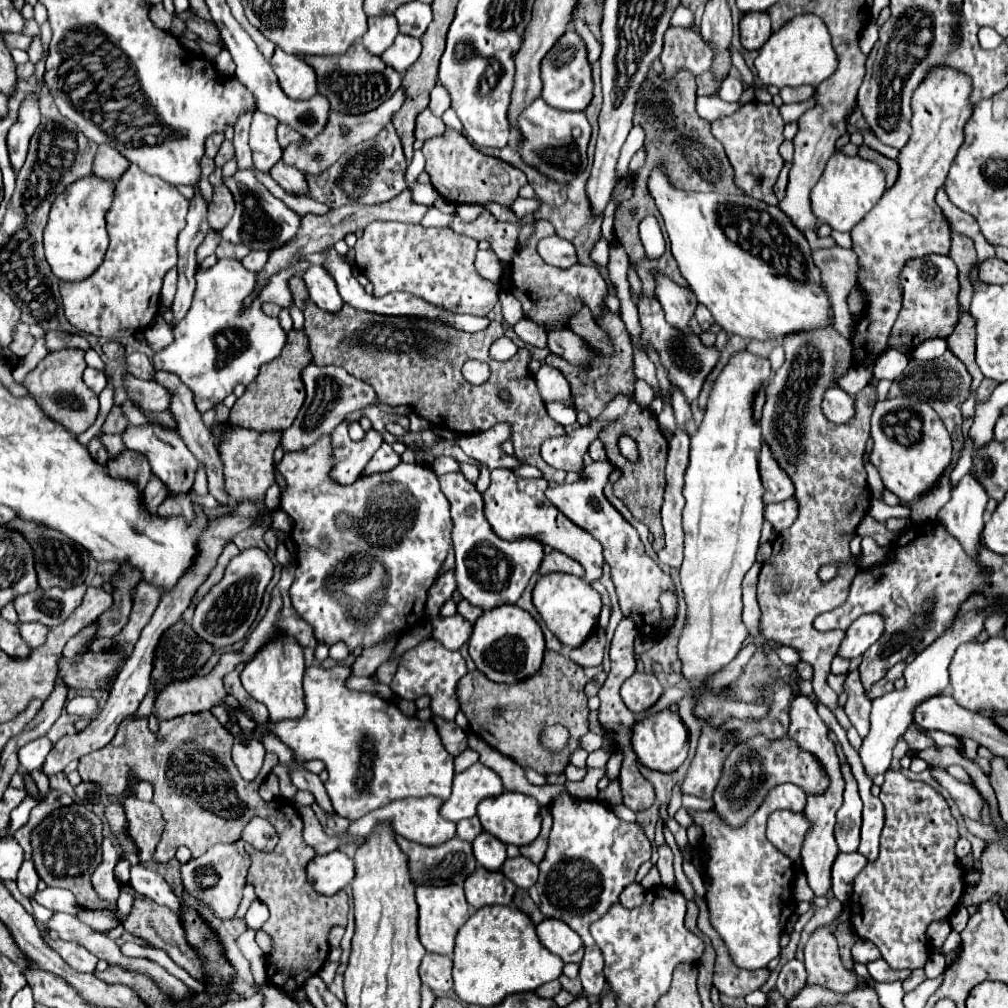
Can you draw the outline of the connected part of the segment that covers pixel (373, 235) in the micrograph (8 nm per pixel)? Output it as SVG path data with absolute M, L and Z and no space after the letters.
M375 221L369 223L357 239L355 261L359 271L373 283L377 297L393 291L407 291L447 311L483 317L499 299L495 285L479 277L473 265L475 251L475 239L459 235L449 227L437 229L397 221Z

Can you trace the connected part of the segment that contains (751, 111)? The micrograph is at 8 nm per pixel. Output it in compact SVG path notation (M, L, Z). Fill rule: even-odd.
M749 101L731 117L725 117L711 123L713 137L720 141L727 153L733 169L735 183L743 189L745 195L765 201L769 205L777 205L777 197L773 195L773 185L783 169L783 157L779 155L779 145L783 143L783 119L779 109L773 103ZM723 123L723 125L721 125Z

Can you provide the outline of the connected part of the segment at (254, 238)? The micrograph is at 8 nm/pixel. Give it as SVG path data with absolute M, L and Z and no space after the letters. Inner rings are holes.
M247 169L237 171L231 179L225 181L225 185L229 187L229 191L233 193L235 203L237 203L235 215L231 217L227 227L221 231L221 237L225 241L235 243L235 245L237 243L247 245L253 251L255 249L273 251L275 247L283 247L283 243L289 243L291 239L295 239L295 235L299 233L301 215L291 211L281 199L271 195L269 189L265 185L261 185L251 171L247 171Z

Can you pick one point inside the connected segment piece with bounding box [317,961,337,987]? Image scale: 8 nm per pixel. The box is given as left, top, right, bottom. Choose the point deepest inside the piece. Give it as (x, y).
(327, 972)

